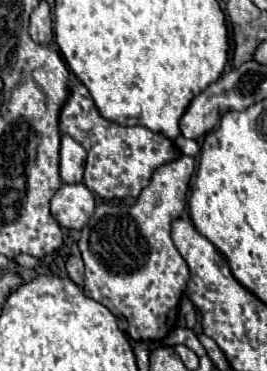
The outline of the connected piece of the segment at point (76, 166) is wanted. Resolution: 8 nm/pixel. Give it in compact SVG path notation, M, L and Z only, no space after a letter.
M69 135L61 137L61 179L63 183L81 183L85 171L87 151Z

